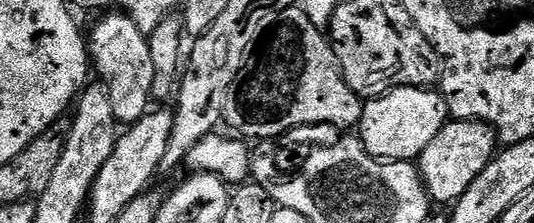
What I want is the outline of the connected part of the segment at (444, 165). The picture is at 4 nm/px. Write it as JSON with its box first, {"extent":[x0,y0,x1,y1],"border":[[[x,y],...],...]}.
{"extent":[419,119,498,204],"border":[[[458,119],[446,123],[435,141],[431,141],[431,145],[427,145],[419,157],[421,180],[429,190],[430,200],[434,204],[456,203],[459,197],[463,197],[463,193],[467,193],[471,181],[475,181],[475,177],[487,169],[498,151],[497,132],[488,123],[478,123],[476,119]]]}

